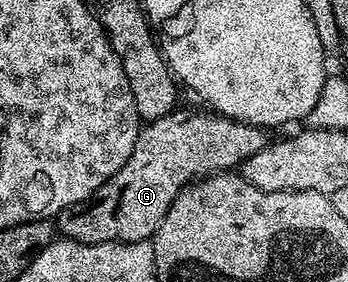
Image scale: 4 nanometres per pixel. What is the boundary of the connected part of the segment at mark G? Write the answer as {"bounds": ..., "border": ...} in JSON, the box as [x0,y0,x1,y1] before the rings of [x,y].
{"bounds":[54,107,270,245],"border":[[[183,107],[167,113],[162,119],[147,122],[141,128],[138,139],[134,139],[134,151],[130,151],[130,159],[94,191],[85,201],[74,203],[56,214],[54,224],[59,236],[71,239],[80,245],[93,245],[94,243],[110,243],[111,241],[146,241],[156,232],[158,223],[170,211],[170,203],[174,203],[176,196],[186,186],[201,177],[209,177],[212,173],[232,171],[243,166],[254,151],[262,151],[264,145],[269,144],[270,137],[258,125],[247,125],[229,117],[221,117],[215,111],[204,113],[187,113]]]}

